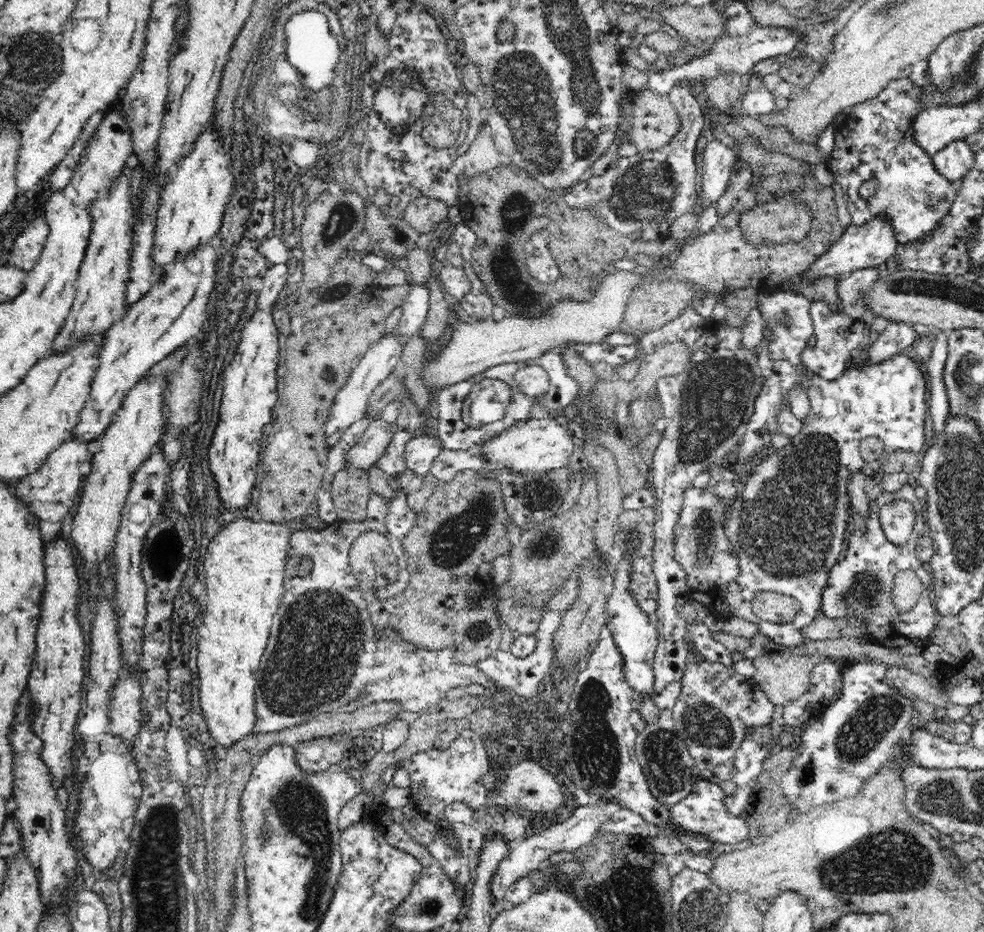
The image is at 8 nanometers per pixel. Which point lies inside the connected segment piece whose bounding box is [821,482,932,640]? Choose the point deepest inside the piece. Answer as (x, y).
(862, 584)

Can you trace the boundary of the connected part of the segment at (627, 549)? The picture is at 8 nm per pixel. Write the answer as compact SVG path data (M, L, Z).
M654 506L643 507L639 510L623 509L618 514L618 532L614 538L614 546L622 550L622 556L628 563L629 582L626 593L634 599L636 607L644 611L652 623L657 621L657 583L650 566L654 519Z

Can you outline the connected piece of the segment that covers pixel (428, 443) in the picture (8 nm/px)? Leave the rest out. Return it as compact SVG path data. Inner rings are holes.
M435 430L430 434L410 434L410 441L405 445L405 468L412 470L422 479L430 472L434 459L442 450L442 442Z

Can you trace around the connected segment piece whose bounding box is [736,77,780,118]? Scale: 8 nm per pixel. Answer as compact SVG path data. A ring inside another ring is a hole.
M754 77L749 82L748 91L740 98L736 112L745 116L745 118L760 117L772 112L778 104L780 104L780 100L775 98L773 94L762 85L760 77Z

